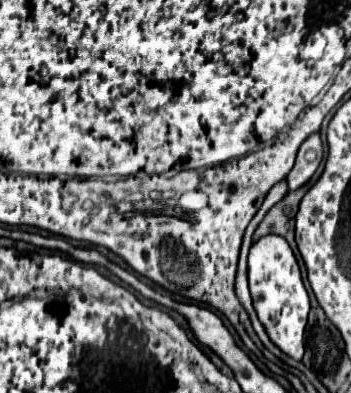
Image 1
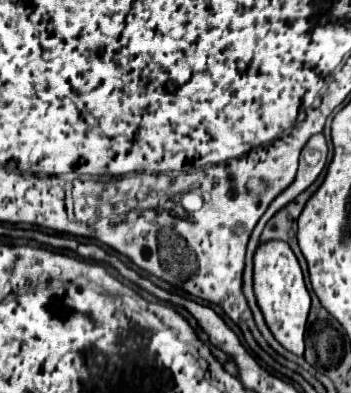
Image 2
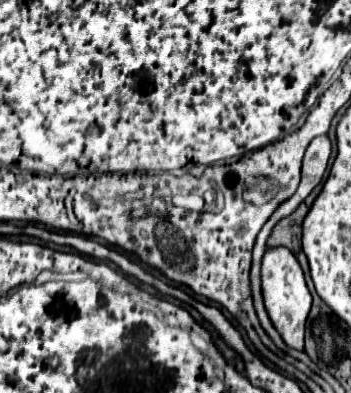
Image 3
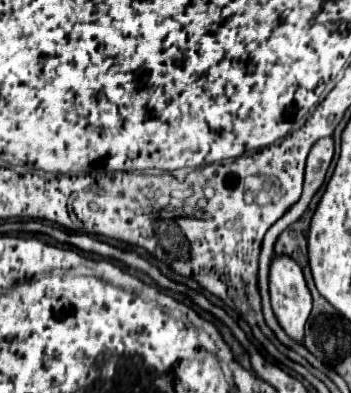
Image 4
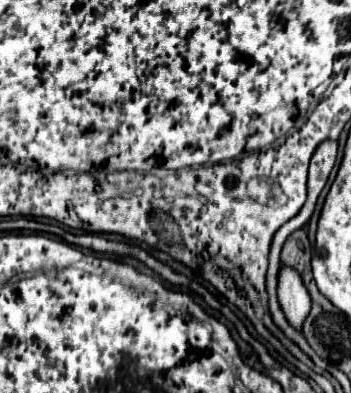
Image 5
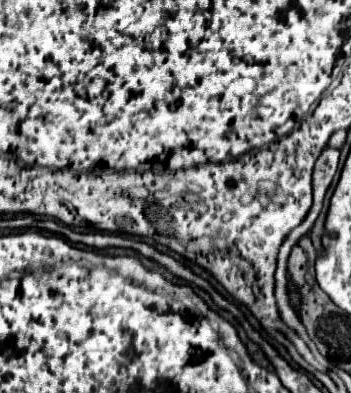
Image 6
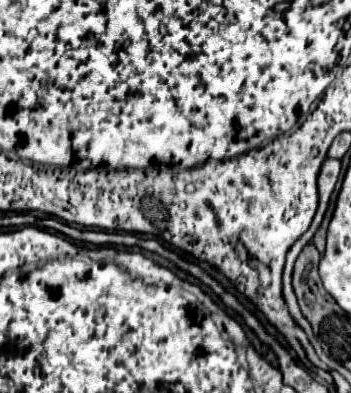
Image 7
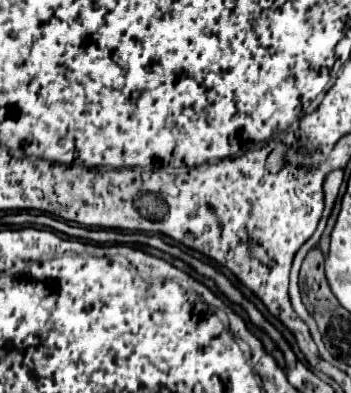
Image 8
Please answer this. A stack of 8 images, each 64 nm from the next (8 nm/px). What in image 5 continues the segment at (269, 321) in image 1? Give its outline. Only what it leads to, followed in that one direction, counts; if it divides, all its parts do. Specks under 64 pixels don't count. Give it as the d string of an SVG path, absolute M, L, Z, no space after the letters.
M288 266L280 268L278 296L280 296L280 306L288 316L288 322L292 322L296 328L302 328L302 322L310 312L310 296L296 270Z

